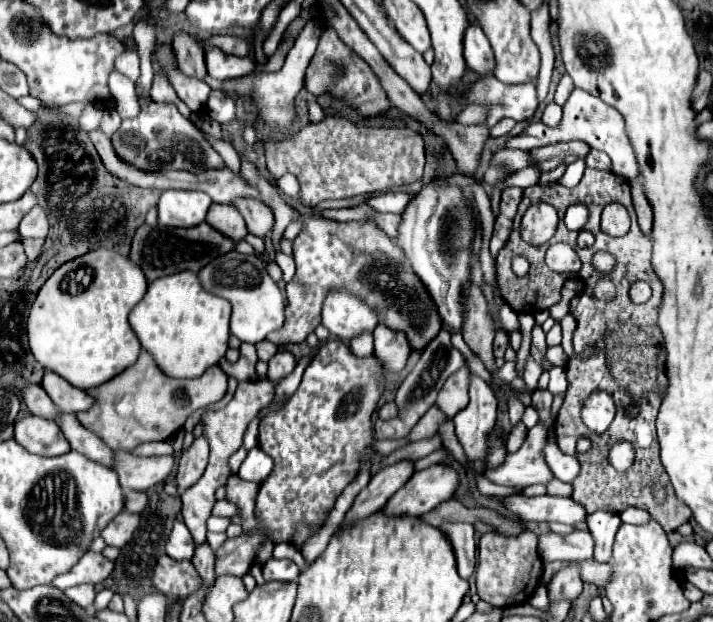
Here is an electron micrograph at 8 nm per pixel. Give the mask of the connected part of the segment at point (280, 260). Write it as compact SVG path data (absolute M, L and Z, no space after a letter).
M277 252L277 254L275 254L275 262L277 262L277 264L281 266L281 270L283 270L283 280L285 280L285 282L293 280L293 272L295 272L295 262L293 262L293 258L287 256L287 254L283 254L283 252Z

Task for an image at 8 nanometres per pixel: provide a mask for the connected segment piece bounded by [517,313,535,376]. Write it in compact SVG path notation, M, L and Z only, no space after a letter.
M519 314L519 323L521 324L522 343L521 350L517 352L517 374L523 376L523 368L525 368L525 358L530 354L532 341L532 328L535 324L535 319L530 314Z

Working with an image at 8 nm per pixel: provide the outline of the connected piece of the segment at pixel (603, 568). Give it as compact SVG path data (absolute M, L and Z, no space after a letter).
M583 560L581 570L583 582L593 582L597 586L605 586L609 582L609 576L613 574L611 564L599 564L595 560Z

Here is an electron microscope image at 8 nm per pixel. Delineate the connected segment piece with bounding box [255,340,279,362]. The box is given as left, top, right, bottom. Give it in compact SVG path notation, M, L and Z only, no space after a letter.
M269 340L259 342L255 348L257 348L257 356L259 356L261 360L265 360L265 362L267 362L267 360L269 360L277 350L279 350L279 348L277 348L273 342L269 342Z

